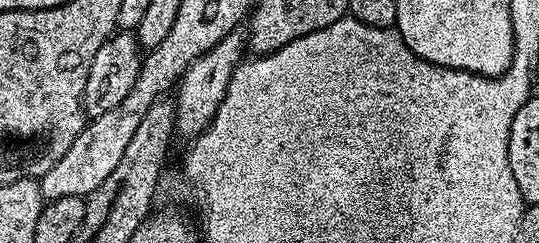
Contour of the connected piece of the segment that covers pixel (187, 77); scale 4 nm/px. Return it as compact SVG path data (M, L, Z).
M235 28L229 35L225 35L225 39L221 39L219 43L213 47L209 47L209 51L205 51L205 55L201 55L193 64L188 67L179 79L177 92L174 94L175 103L175 132L182 135L184 133L187 139L194 139L207 128L207 124L217 115L217 107L221 107L221 103L225 99L225 91L229 87L229 79L235 74L235 67L245 57L245 33L242 28Z

